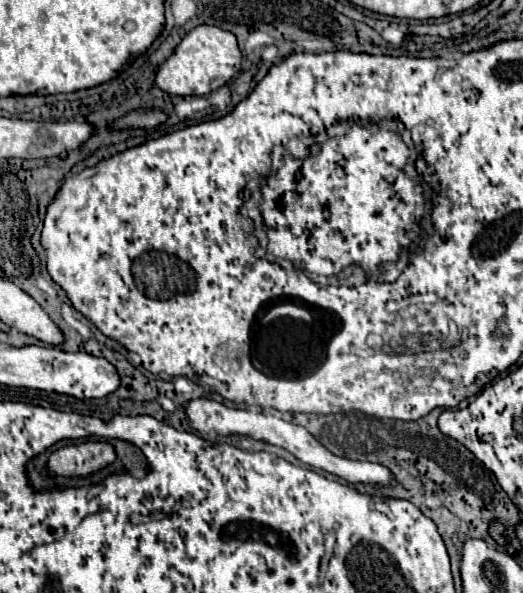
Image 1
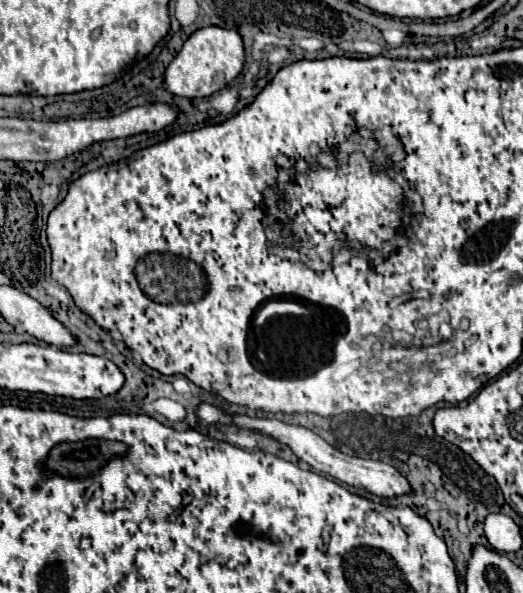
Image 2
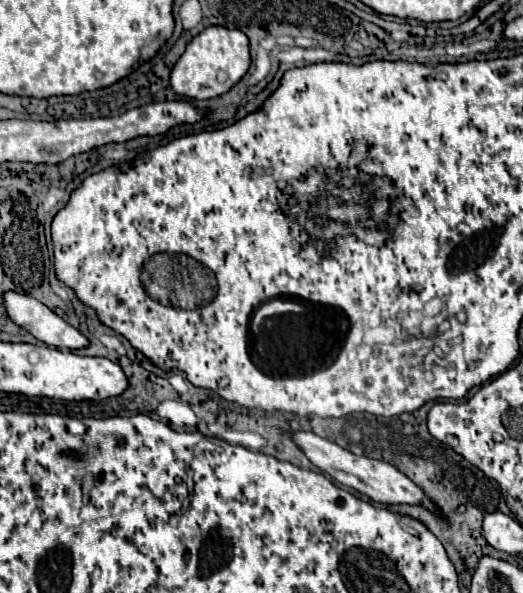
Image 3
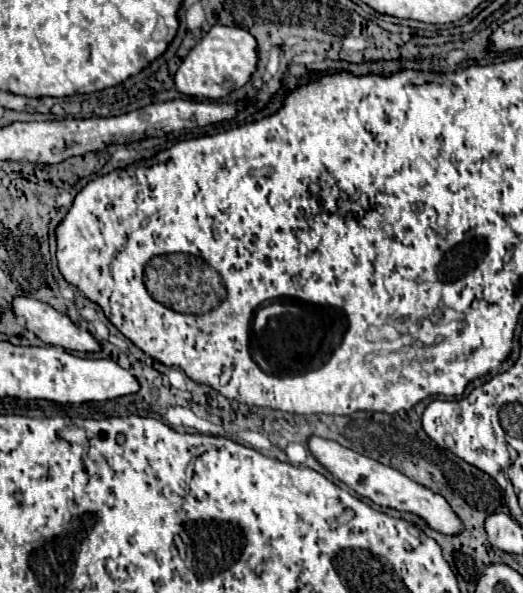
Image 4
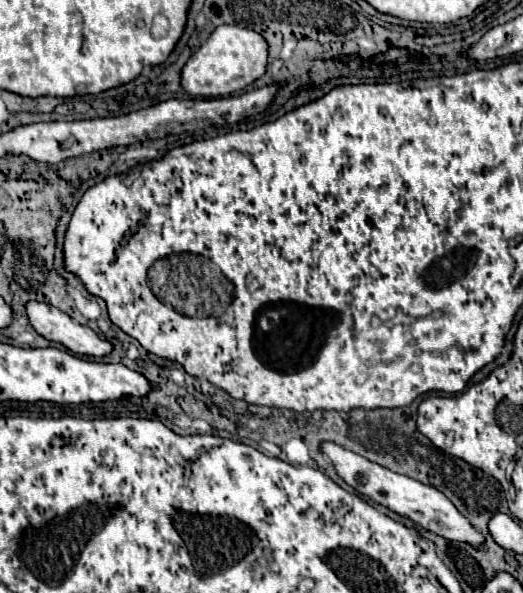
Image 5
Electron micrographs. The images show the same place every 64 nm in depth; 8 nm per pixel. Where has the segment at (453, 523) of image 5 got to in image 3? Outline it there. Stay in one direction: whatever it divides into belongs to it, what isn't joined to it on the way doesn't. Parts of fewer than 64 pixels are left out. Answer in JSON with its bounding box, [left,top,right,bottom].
[290,430,426,504]

